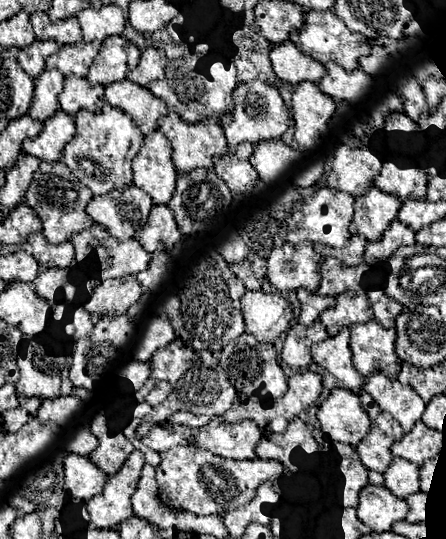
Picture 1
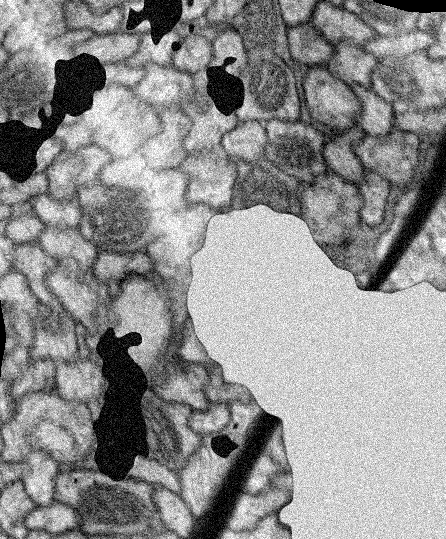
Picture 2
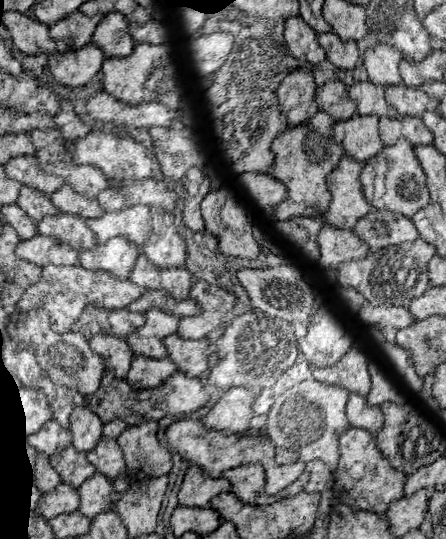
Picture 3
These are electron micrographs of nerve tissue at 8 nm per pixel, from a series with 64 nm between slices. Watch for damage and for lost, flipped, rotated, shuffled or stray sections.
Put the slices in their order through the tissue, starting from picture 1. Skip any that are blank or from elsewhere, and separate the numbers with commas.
1, 2, 3

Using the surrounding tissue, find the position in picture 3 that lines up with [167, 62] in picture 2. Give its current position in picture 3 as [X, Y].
[358, 113]

